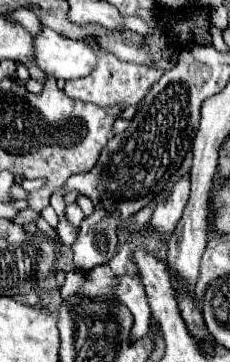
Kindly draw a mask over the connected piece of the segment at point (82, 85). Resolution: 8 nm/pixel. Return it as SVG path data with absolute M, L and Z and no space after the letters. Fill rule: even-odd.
M89 38L89 42L91 42L91 46L95 46L95 50L99 54L99 64L89 78L79 78L79 80L67 80L65 82L63 90L71 98L93 102L97 106L111 106L111 104L119 104L119 102L123 102L125 106L135 106L147 96L151 86L163 76L163 72L153 68L153 66L139 66L139 64L119 62L111 52L103 52L103 48L99 48L93 38Z

